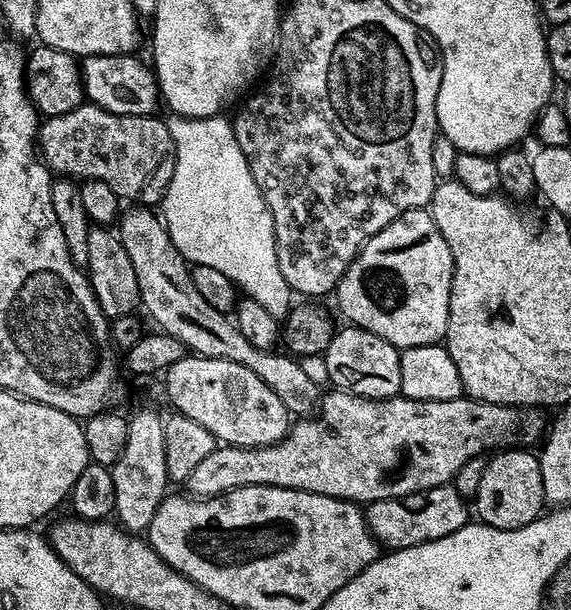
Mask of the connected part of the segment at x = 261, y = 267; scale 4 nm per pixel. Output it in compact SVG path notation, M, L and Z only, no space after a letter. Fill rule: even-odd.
M170 116L167 124L177 158L171 183L159 202L171 243L190 266L211 267L237 286L244 296L267 307L278 319L288 316L291 290L279 271L277 240L271 211L247 167L228 116Z

